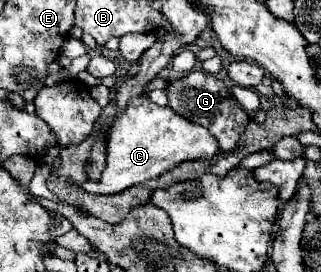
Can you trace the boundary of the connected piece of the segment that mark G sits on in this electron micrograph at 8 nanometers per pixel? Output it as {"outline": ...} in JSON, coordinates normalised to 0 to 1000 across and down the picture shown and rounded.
{"outline":[[[604,257],[586,279],[530,301],[517,338],[523,338],[530,397],[548,419],[561,419],[561,426],[573,426],[573,434],[586,434],[598,449],[617,449],[636,471],[648,471],[679,507],[685,551],[717,559],[717,551],[735,544],[735,529],[748,515],[748,493],[760,485],[760,463],[773,456],[779,434],[754,404],[754,390],[735,375],[723,338],[698,316],[692,294],[679,294],[660,272],[642,272],[636,257]]]}

